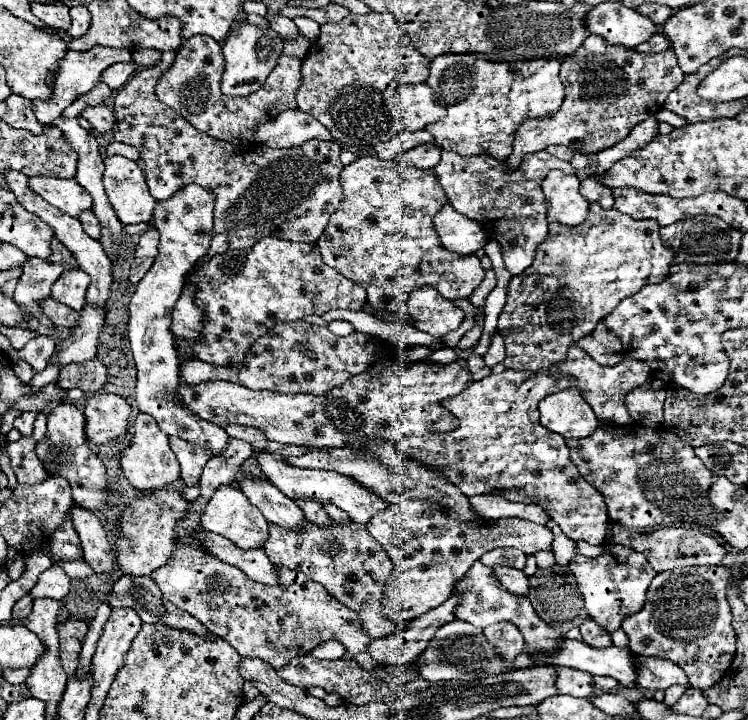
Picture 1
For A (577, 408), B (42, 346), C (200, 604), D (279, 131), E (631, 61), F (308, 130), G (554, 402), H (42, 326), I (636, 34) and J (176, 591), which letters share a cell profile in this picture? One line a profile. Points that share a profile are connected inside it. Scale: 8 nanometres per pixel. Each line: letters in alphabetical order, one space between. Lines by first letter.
A G
B
C J
D F
E
H
I

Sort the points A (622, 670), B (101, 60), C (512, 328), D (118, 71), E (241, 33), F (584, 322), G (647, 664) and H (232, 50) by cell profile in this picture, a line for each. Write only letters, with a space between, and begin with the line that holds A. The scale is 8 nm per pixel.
A
B
C F
D
E H
G

